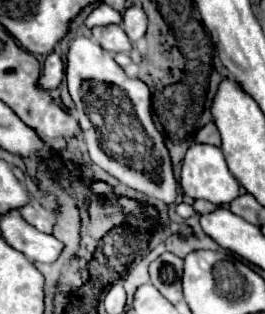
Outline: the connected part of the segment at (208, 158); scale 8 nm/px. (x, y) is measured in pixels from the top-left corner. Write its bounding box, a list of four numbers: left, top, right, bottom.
[180,144,240,206]

